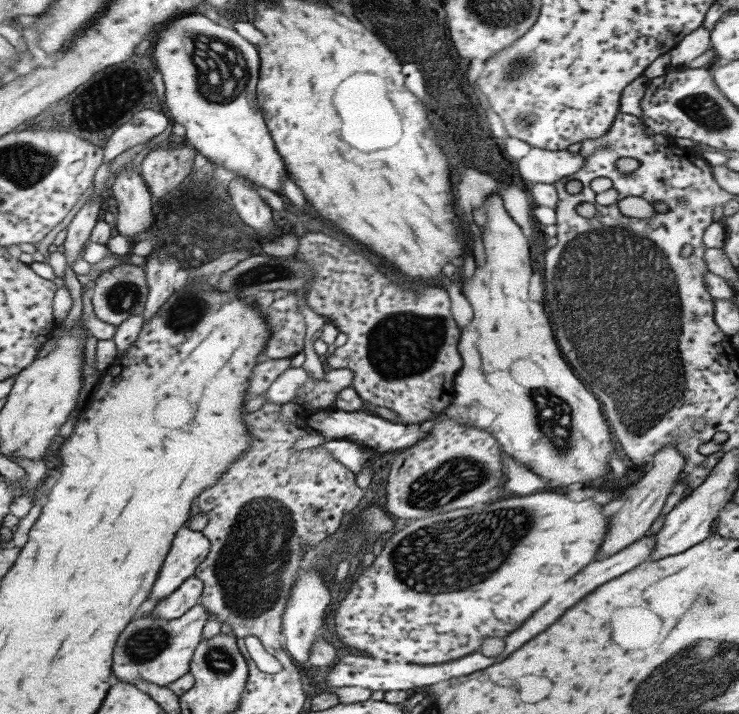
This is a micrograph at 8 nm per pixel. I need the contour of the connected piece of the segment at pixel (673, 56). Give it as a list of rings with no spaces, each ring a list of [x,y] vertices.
[[[699,25],[683,38],[675,48],[669,50],[670,66],[685,66],[698,56],[701,56],[710,46],[709,33],[703,25]]]

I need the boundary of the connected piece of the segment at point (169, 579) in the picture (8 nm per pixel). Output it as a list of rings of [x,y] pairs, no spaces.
[[[187,526],[179,530],[164,562],[161,572],[163,578],[159,578],[155,584],[155,606],[196,573],[197,567],[209,556],[211,549],[212,542],[202,532]]]

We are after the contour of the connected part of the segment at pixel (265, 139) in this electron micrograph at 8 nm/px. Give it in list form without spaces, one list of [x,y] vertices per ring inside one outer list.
[[[194,13],[167,22],[157,32],[155,46],[153,56],[159,62],[157,66],[167,86],[167,92],[161,88],[163,107],[185,128],[185,141],[235,176],[245,177],[255,186],[281,192],[281,178],[287,168],[257,104],[261,68],[257,48],[237,30]]]

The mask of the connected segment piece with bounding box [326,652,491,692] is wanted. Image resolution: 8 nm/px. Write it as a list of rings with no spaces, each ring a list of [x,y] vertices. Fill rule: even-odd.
[[[349,652],[339,662],[332,667],[329,674],[326,676],[327,685],[334,688],[334,691],[343,688],[344,686],[360,686],[363,688],[371,688],[373,691],[391,692],[399,690],[409,690],[409,688],[421,688],[421,686],[431,686],[449,678],[457,678],[457,676],[467,676],[473,674],[475,670],[483,670],[491,666],[491,658],[487,658],[481,652],[475,652],[475,656],[467,656],[461,660],[453,660],[447,664],[431,664],[431,666],[423,666],[410,662],[395,662],[395,661],[379,661],[371,656],[363,654],[353,654]]]

